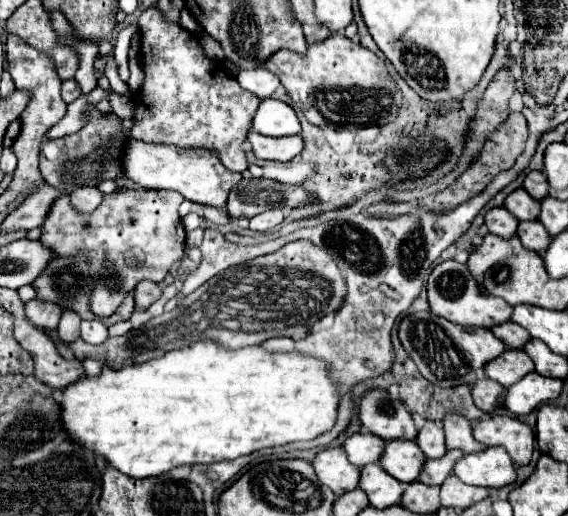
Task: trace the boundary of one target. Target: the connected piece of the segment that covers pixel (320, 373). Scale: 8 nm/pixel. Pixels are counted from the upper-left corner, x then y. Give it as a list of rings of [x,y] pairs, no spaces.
[[[198,341],[190,347],[166,351],[162,357],[146,363],[122,369],[102,365],[100,375],[86,375],[64,387],[60,421],[72,441],[92,449],[124,475],[144,479],[180,465],[236,459],[264,447],[314,439],[334,425],[336,407],[338,391],[320,359],[300,353],[270,353],[260,347],[230,351],[210,341]]]

